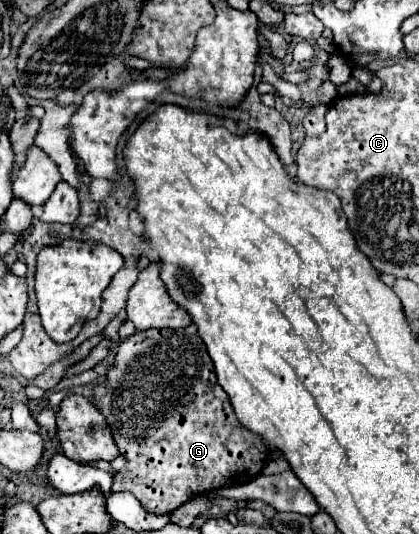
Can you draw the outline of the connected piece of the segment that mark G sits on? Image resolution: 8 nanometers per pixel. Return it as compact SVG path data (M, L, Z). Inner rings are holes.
M193 323L183 329L139 331L123 339L117 347L115 363L107 369L105 377L105 383L95 385L95 405L107 419L113 441L127 461L127 465L113 475L111 491L133 493L145 511L157 515L171 513L193 495L249 481L267 465L269 449L257 433L251 433L237 421Z

